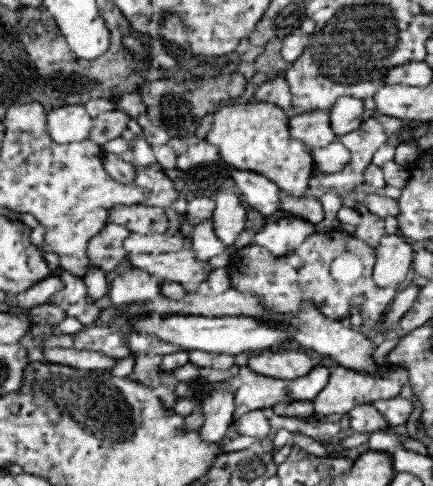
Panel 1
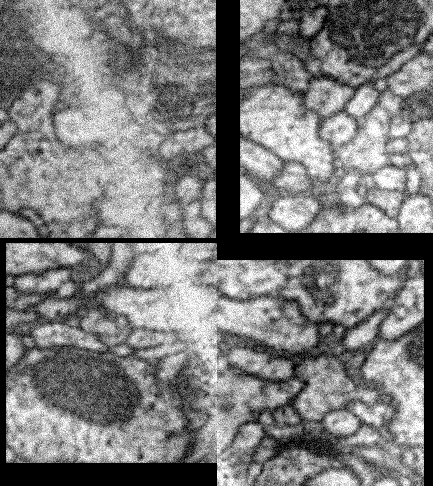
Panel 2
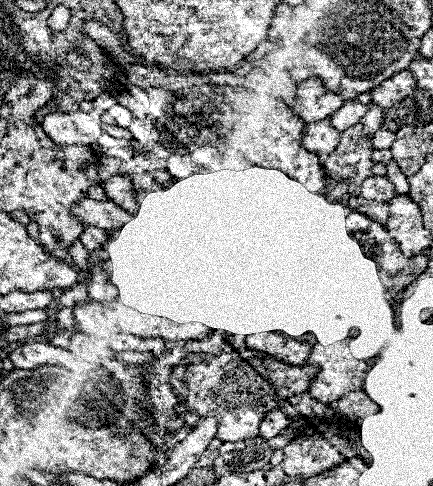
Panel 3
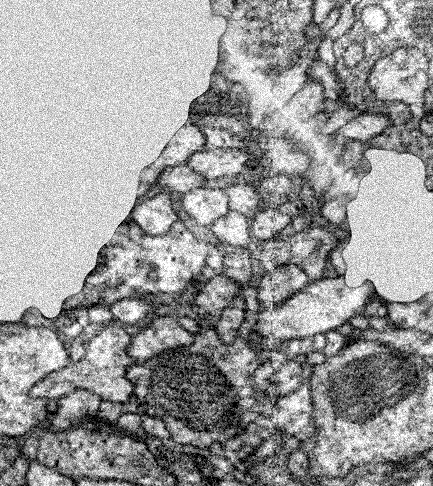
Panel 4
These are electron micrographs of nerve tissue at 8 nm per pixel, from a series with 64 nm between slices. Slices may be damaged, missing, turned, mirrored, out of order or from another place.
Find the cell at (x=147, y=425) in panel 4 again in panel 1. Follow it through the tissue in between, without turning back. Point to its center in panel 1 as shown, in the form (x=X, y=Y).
(x=253, y=424)

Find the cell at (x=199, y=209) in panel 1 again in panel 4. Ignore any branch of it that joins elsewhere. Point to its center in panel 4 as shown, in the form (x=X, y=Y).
(x=242, y=198)

